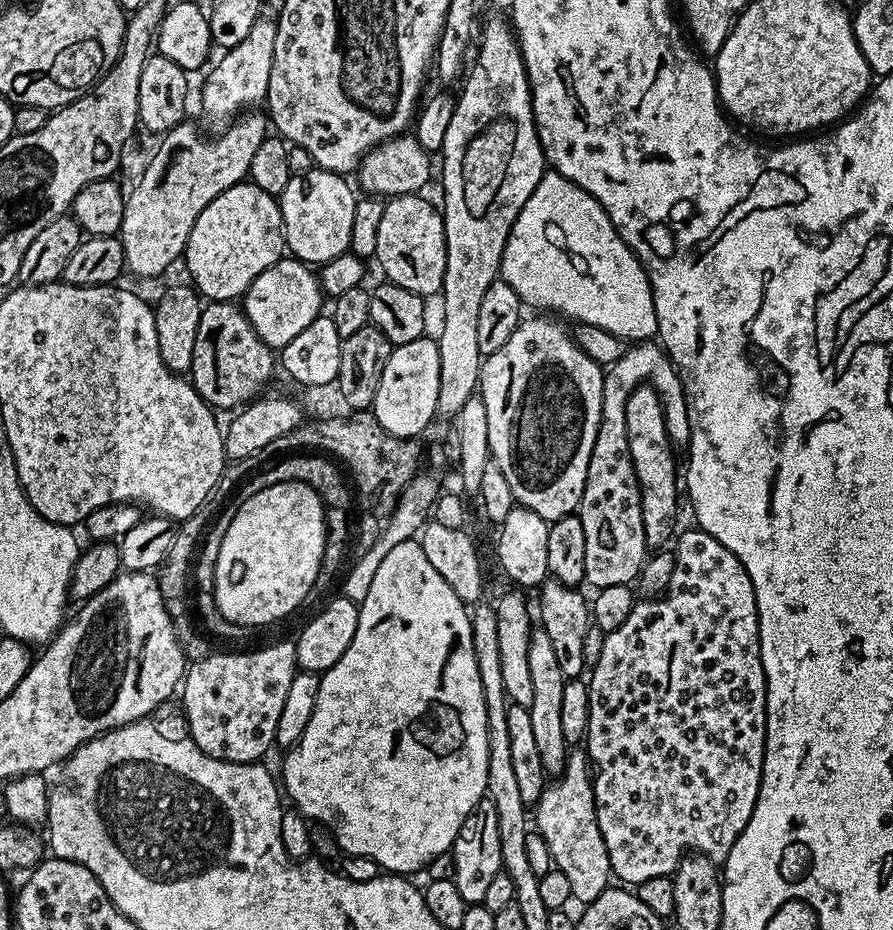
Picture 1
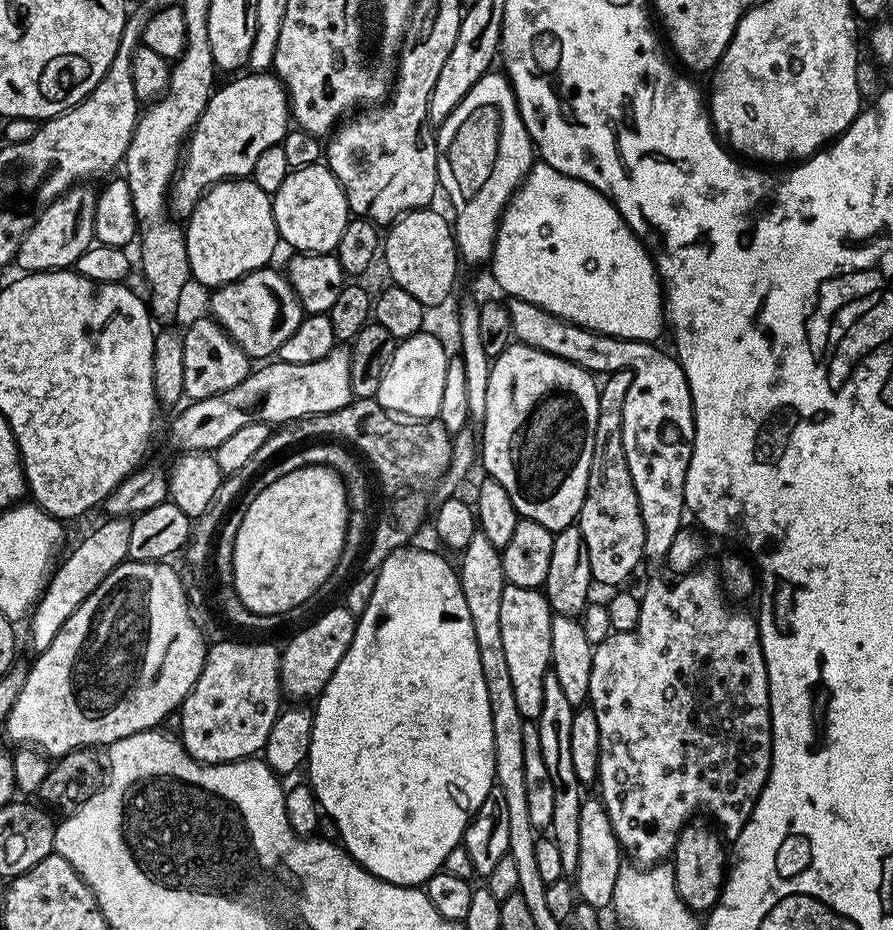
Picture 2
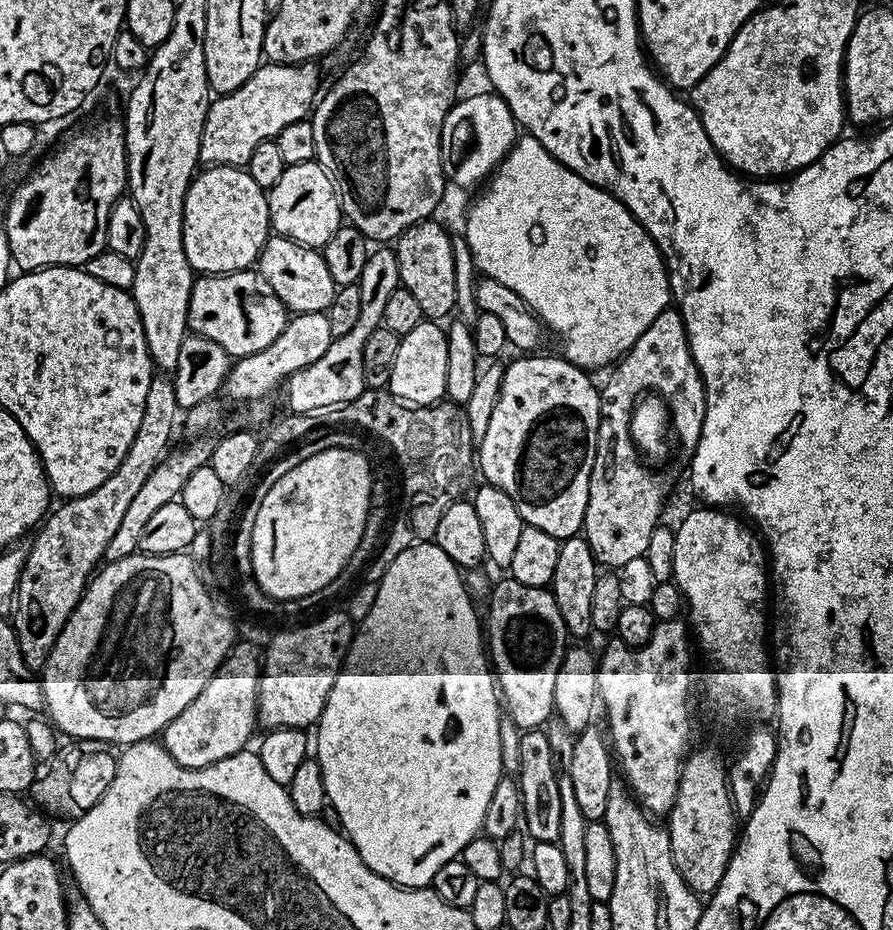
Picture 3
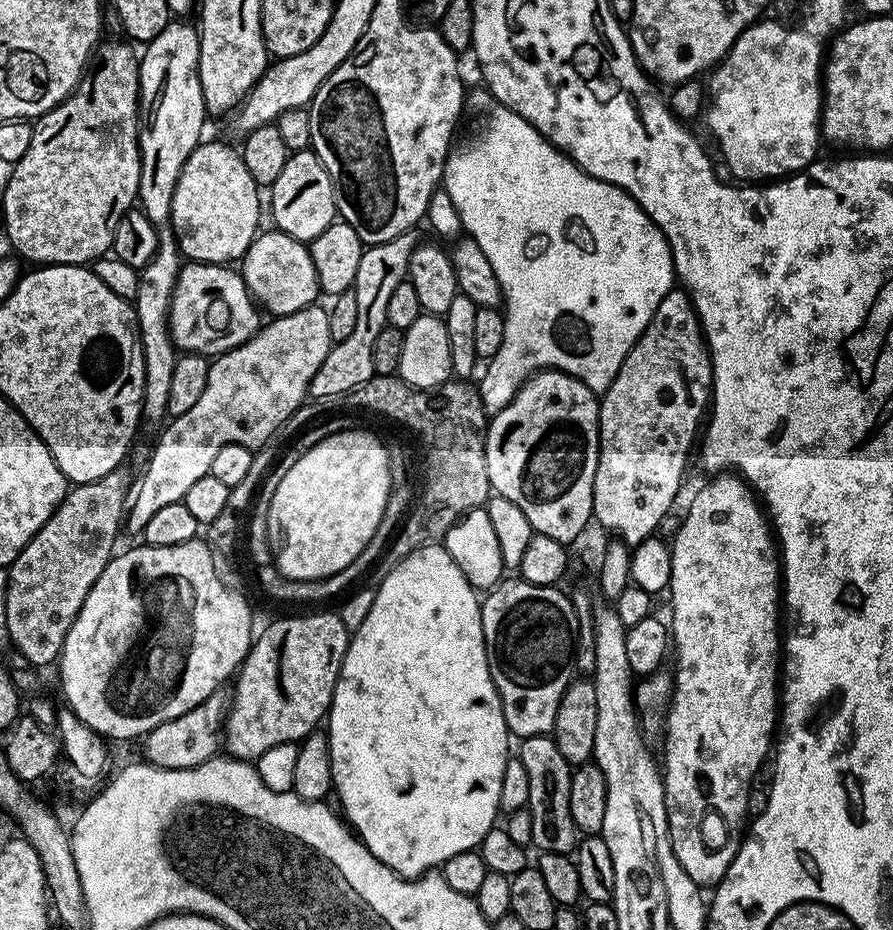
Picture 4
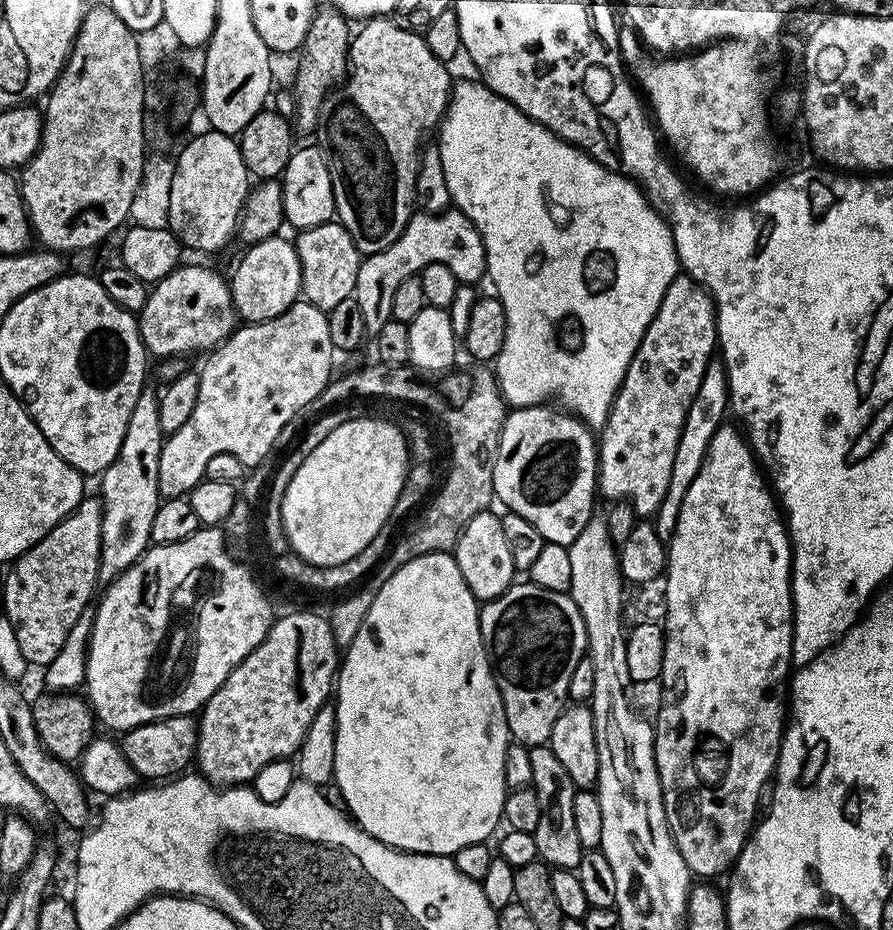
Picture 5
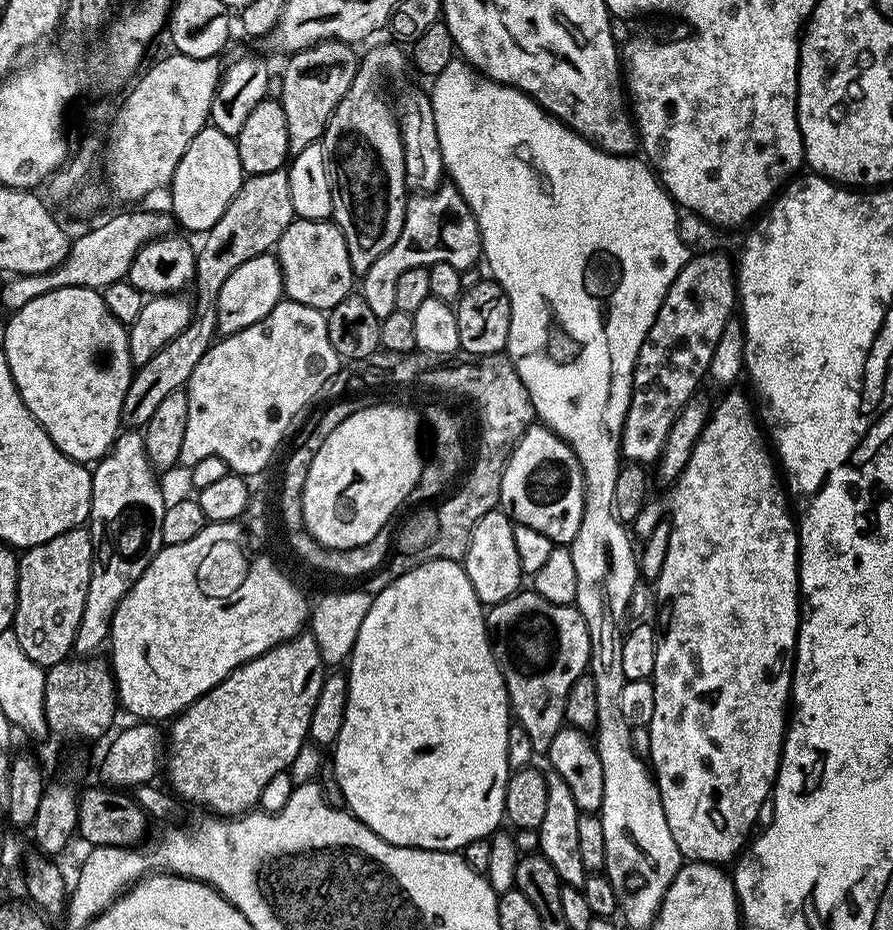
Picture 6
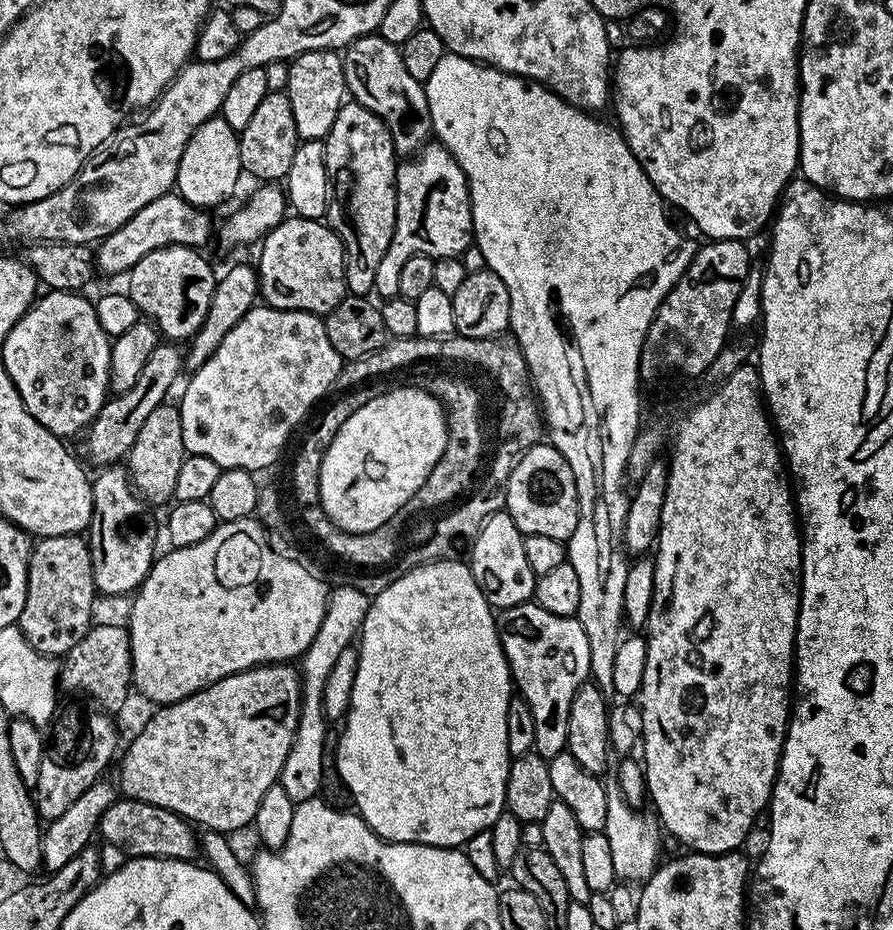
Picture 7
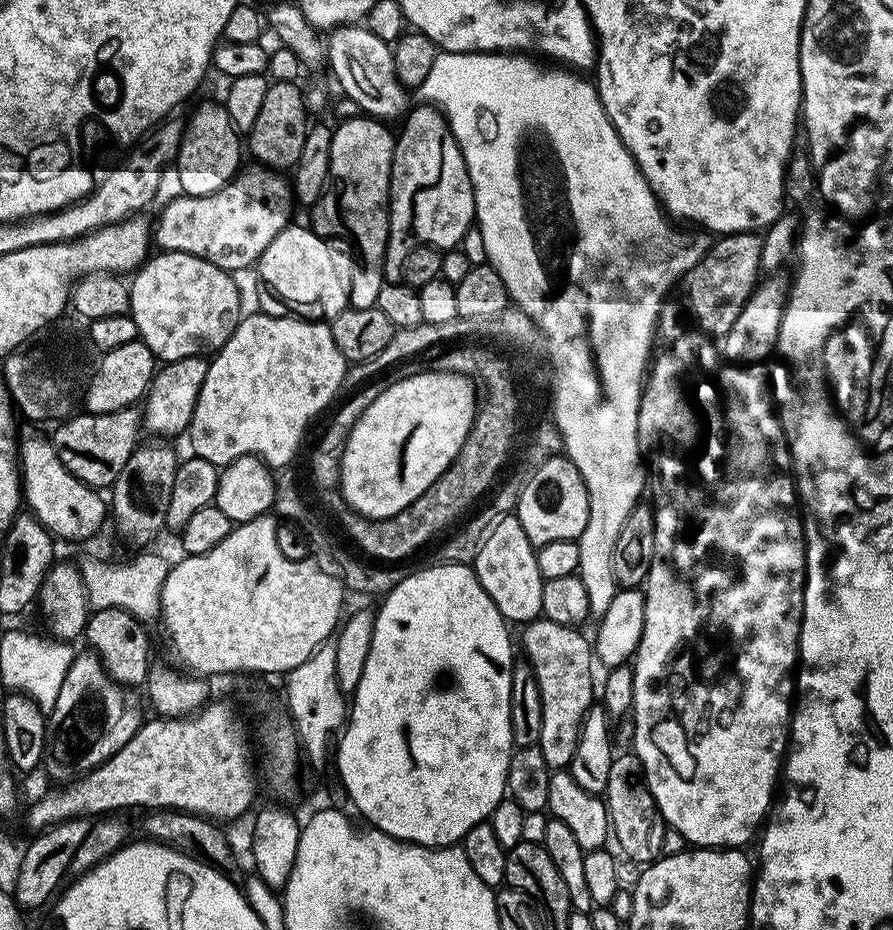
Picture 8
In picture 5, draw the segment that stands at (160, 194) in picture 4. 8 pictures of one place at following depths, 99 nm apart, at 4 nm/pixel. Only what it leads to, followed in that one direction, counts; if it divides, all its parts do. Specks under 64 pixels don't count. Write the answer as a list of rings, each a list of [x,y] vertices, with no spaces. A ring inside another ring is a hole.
[[[145,387],[134,406],[134,414],[130,414],[126,438],[122,438],[122,450],[118,450],[118,458],[114,458],[114,462],[110,462],[108,469],[99,477],[98,499],[104,506],[99,579],[104,582],[115,580],[130,565],[138,562],[141,554],[147,552],[152,544],[154,514],[158,514],[162,499],[158,486],[158,458],[166,439],[158,422],[159,405],[157,389]]]

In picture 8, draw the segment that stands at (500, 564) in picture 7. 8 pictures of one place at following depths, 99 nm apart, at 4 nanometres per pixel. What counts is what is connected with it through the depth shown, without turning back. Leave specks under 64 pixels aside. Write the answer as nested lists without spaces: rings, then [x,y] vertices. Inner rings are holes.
[[[516,515],[501,516],[493,523],[488,535],[480,543],[474,571],[478,582],[486,594],[490,594],[494,606],[498,606],[505,621],[531,622],[541,615],[544,579],[542,574],[538,574],[536,548],[530,538],[526,538],[526,530],[522,530],[522,522]]]

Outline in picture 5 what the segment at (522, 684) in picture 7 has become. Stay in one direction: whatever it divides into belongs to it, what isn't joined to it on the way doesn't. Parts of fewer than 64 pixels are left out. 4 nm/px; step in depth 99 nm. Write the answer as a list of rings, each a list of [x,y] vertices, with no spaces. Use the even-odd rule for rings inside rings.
[[[531,582],[520,583],[513,583],[501,596],[487,601],[480,608],[480,633],[488,659],[494,665],[496,685],[502,694],[508,735],[515,743],[525,744],[531,750],[547,745],[554,722],[558,722],[569,703],[570,678],[574,675],[574,666],[585,659],[588,635],[582,614],[568,592],[546,590]]]

